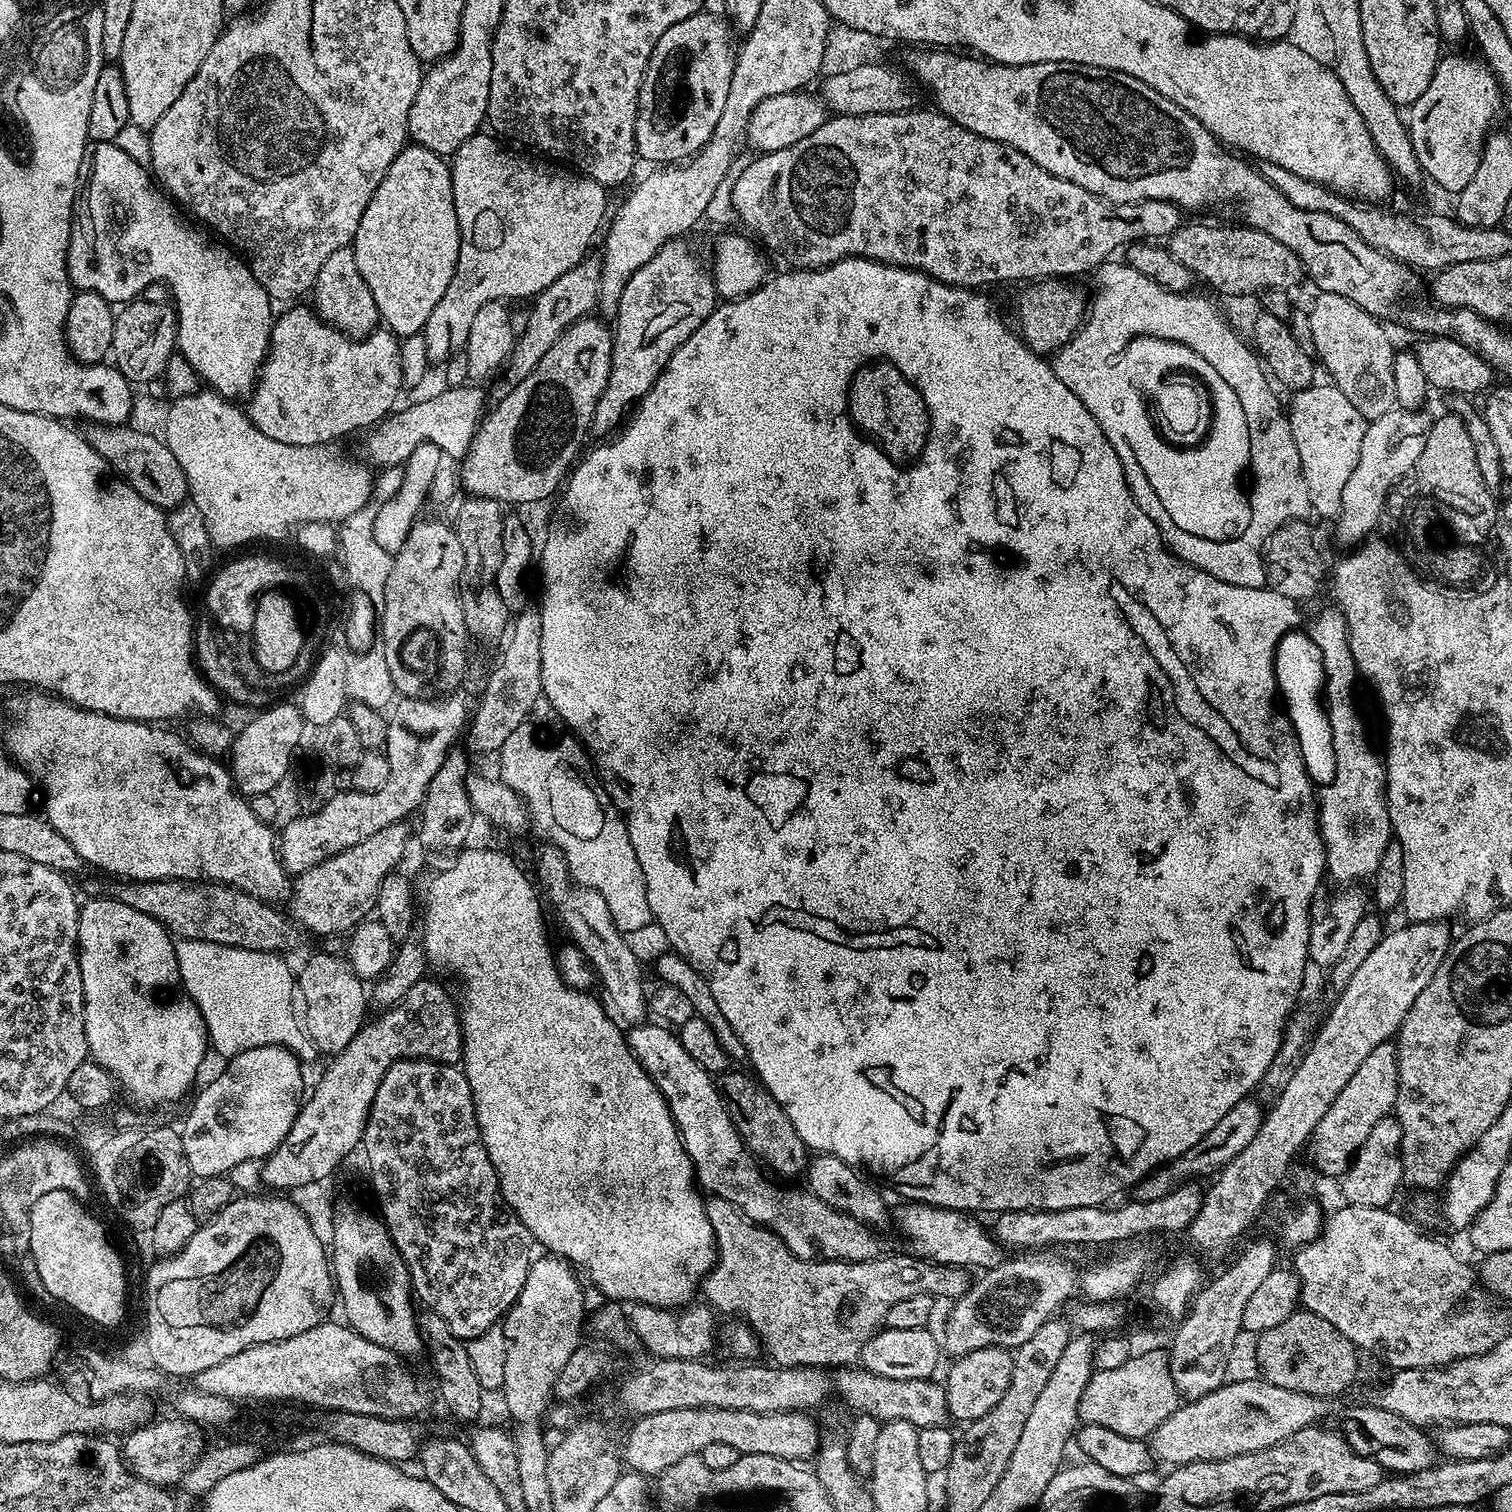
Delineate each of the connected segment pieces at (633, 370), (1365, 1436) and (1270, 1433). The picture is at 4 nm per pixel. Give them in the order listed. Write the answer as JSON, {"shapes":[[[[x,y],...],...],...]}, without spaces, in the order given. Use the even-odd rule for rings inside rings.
{"shapes":[[[[677,238],[665,242],[658,254],[626,282],[626,290],[622,290],[614,317],[610,378],[592,419],[592,432],[600,438],[615,433],[625,423],[629,413],[654,386],[674,350],[716,309],[718,297],[713,273],[704,269],[703,262],[686,241]]],[[[1372,1402],[1372,1404],[1346,1409],[1338,1428],[1345,1442],[1355,1452],[1378,1462],[1380,1467],[1389,1473],[1417,1472],[1435,1468],[1438,1463],[1438,1449],[1433,1439],[1425,1435],[1427,1434],[1425,1429],[1394,1414],[1394,1410],[1381,1408],[1379,1403]]],[[[1263,1378],[1226,1382],[1218,1390],[1180,1407],[1150,1437],[1152,1455],[1167,1466],[1193,1464],[1199,1460],[1225,1460],[1273,1448],[1298,1430],[1319,1425],[1329,1401],[1319,1396],[1282,1390]]]]}

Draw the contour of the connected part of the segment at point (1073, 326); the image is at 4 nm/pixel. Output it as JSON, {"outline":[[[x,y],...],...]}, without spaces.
{"outline":[[[1049,278],[1032,282],[1016,300],[1016,320],[1020,323],[1018,335],[1031,352],[1055,354],[1080,329],[1086,319],[1086,296],[1075,288],[1075,283],[1064,278]]]}

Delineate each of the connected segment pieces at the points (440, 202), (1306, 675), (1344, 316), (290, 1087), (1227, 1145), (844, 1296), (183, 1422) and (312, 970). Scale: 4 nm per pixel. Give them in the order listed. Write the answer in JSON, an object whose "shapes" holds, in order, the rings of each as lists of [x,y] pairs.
{"shapes":[[[[409,143],[390,162],[390,170],[386,170],[386,178],[374,190],[374,198],[370,198],[370,206],[366,206],[366,214],[362,214],[362,222],[358,222],[356,239],[351,245],[354,250],[354,258],[358,258],[358,274],[370,286],[370,294],[374,294],[374,306],[378,306],[383,327],[397,337],[404,336],[419,337],[426,326],[426,318],[430,318],[430,313],[434,311],[434,306],[442,299],[442,294],[446,294],[446,286],[450,286],[450,278],[454,278],[456,273],[456,263],[458,262],[458,250],[460,249],[460,227],[458,226],[458,214],[454,210],[454,190],[452,189],[452,170],[449,161],[445,157],[439,156],[437,152],[431,152],[429,148],[423,148],[421,144]]],[[[1292,629],[1287,632],[1275,650],[1275,676],[1277,693],[1284,712],[1292,725],[1308,777],[1317,787],[1329,785],[1337,773],[1337,754],[1334,753],[1333,731],[1328,713],[1322,703],[1325,681],[1325,664],[1322,650],[1308,636],[1307,631]]],[[[1320,292],[1317,297],[1309,311],[1315,359],[1322,368],[1324,363],[1332,375],[1331,383],[1340,388],[1368,422],[1382,418],[1382,414],[1397,407],[1393,375],[1396,352],[1387,330],[1377,317],[1350,302],[1350,298],[1342,298],[1342,294]]],[[[281,1044],[258,1046],[254,1050],[240,1052],[227,1061],[228,1069],[225,1072],[218,1073],[201,1090],[182,1127],[184,1152],[197,1177],[228,1176],[239,1163],[247,1160],[263,1161],[284,1141],[286,1134],[290,1134],[290,1126],[294,1126],[294,1118],[298,1118],[306,1096],[304,1072],[296,1056],[299,1055],[293,1049],[284,1048]]],[[[1245,1098],[1238,1101],[1226,1115],[1218,1118],[1214,1130],[1210,1130],[1210,1134],[1206,1134],[1206,1138],[1202,1138],[1202,1142],[1194,1142],[1194,1146],[1190,1146],[1190,1150],[1186,1150],[1186,1154],[1174,1158],[1168,1164],[1161,1164],[1159,1168],[1155,1168],[1147,1176],[1143,1176],[1135,1186],[1135,1199],[1154,1202],[1154,1198],[1162,1198],[1180,1187],[1181,1184],[1200,1178],[1196,1176],[1215,1177],[1226,1165],[1234,1162],[1234,1158],[1238,1158],[1238,1154],[1242,1154],[1242,1150],[1246,1150],[1246,1146],[1250,1146],[1250,1141],[1254,1138],[1254,1134],[1258,1134],[1265,1115],[1265,1105],[1260,1105],[1256,1098]]],[[[712,1198],[706,1204],[708,1217],[716,1235],[716,1265],[702,1281],[702,1296],[717,1313],[729,1312],[748,1320],[760,1347],[773,1365],[782,1368],[822,1368],[835,1370],[852,1366],[861,1359],[863,1348],[873,1335],[885,1327],[884,1319],[898,1302],[926,1294],[933,1298],[945,1296],[948,1302],[962,1298],[970,1287],[969,1269],[956,1268],[952,1264],[934,1264],[915,1254],[887,1256],[881,1254],[875,1260],[850,1262],[849,1260],[803,1260],[794,1255],[768,1228],[753,1224],[742,1210],[730,1202]]],[[[171,1418],[172,1420],[160,1420],[149,1422],[123,1437],[122,1451],[124,1463],[128,1469],[151,1484],[157,1484],[160,1488],[168,1488],[172,1484],[179,1485],[184,1476],[198,1462],[198,1458],[204,1453],[206,1441],[204,1441],[205,1429],[193,1420],[183,1418]]],[[[320,952],[312,955],[297,973],[297,991],[302,1003],[302,1022],[308,1033],[309,1041],[315,1044],[327,1055],[333,1056],[350,1044],[358,1030],[363,1027],[367,1014],[368,990],[363,979],[353,970],[352,964],[343,956]]]]}

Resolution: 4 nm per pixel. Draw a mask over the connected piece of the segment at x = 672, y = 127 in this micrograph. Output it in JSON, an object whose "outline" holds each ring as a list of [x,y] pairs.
{"outline":[[[701,10],[682,22],[674,22],[674,26],[670,26],[670,30],[666,30],[666,34],[662,34],[662,38],[658,38],[658,46],[654,46],[652,57],[648,63],[648,69],[644,75],[644,81],[640,87],[638,114],[636,115],[636,154],[641,161],[653,160],[653,165],[656,166],[668,166],[673,162],[687,161],[708,144],[708,141],[711,140],[714,134],[714,130],[718,126],[718,118],[722,118],[722,114],[726,110],[726,98],[730,94],[730,80],[736,66],[734,44],[732,48],[732,36],[734,37],[734,32],[723,15],[717,14],[715,16],[714,13],[708,11]]]}

